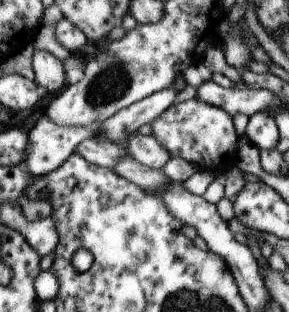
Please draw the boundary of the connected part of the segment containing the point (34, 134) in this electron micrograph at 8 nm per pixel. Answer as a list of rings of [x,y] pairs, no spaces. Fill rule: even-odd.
[[[43,116],[28,133],[24,165],[34,178],[46,176],[60,168],[75,153],[78,145],[89,138],[94,138],[101,128],[101,123],[85,126],[62,126]]]

